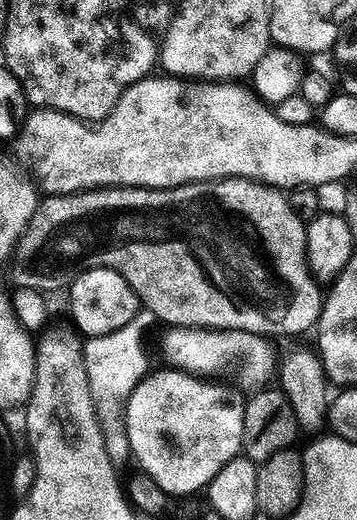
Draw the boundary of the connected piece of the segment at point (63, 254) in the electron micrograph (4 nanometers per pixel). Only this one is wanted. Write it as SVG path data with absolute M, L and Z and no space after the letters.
M220 177L218 181L191 181L187 185L174 185L168 189L146 189L136 185L108 185L102 189L102 199L98 203L89 203L77 212L60 214L55 227L43 239L35 257L47 259L53 265L53 273L47 275L63 275L63 286L70 286L72 281L90 269L112 269L127 280L129 287L139 296L142 308L153 311L156 322L164 326L191 325L194 329L236 329L250 333L291 337L294 333L303 333L306 329L314 330L319 324L319 313L323 310L324 290L316 281L307 266L307 227L304 218L293 211L288 194L276 189L273 185L265 185L261 181L253 181L250 177Z

